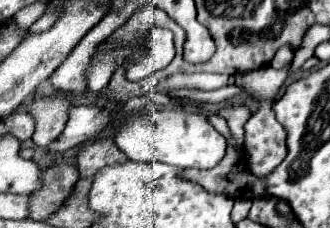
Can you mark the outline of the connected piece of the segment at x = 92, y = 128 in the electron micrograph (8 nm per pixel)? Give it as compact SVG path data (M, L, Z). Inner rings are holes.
M75 106L69 112L69 120L65 130L57 140L53 140L45 150L53 152L65 152L73 146L79 146L87 140L97 138L97 134L105 128L105 124L111 120L111 114L107 110L95 108L95 106Z

